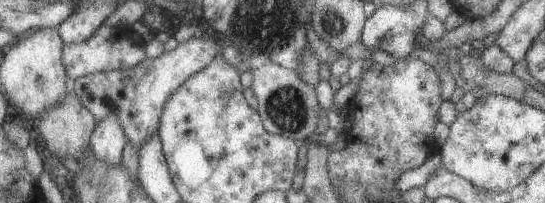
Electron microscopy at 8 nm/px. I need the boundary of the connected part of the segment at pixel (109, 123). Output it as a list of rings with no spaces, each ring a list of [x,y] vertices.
[[[109,113],[100,121],[96,121],[89,146],[96,159],[117,166],[121,165],[122,150],[127,141],[116,114]]]

